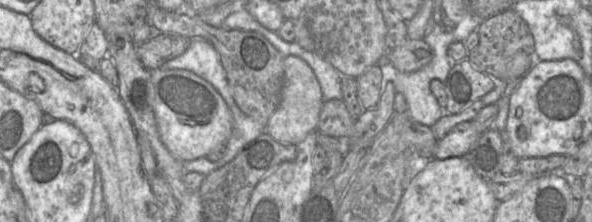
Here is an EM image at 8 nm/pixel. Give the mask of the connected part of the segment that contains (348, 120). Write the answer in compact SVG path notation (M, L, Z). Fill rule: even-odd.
M342 99L323 102L317 130L332 137L350 137L354 130L354 120Z

